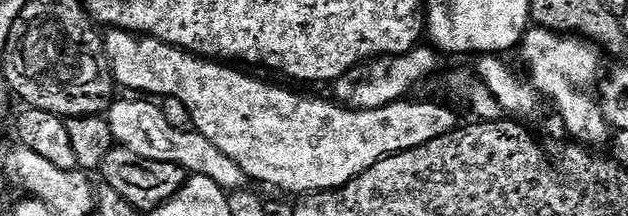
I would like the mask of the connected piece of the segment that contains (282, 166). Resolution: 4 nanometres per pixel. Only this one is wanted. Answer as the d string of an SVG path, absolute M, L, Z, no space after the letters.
M111 29L106 32L103 44L107 50L107 60L111 75L124 92L138 93L143 97L158 97L160 100L176 99L189 109L191 126L205 136L225 157L233 157L237 165L247 174L248 180L268 183L283 191L292 191L295 197L316 191L331 191L334 187L344 187L349 181L365 174L377 161L387 155L396 155L409 149L417 149L437 137L445 137L460 126L461 120L447 107L439 103L411 103L400 101L377 109L356 111L338 102L314 99L311 95L298 95L287 87L254 79L234 71L234 66L212 61L204 56L184 51L155 39L152 35L142 37L133 31Z

